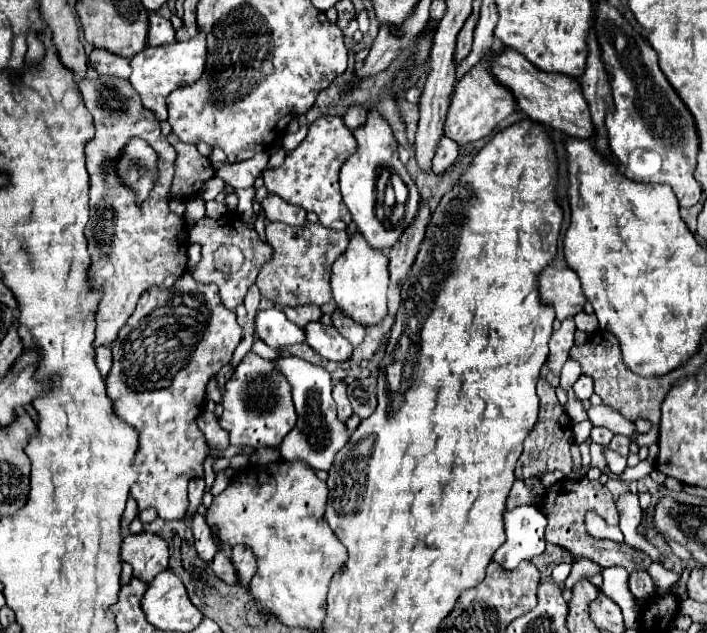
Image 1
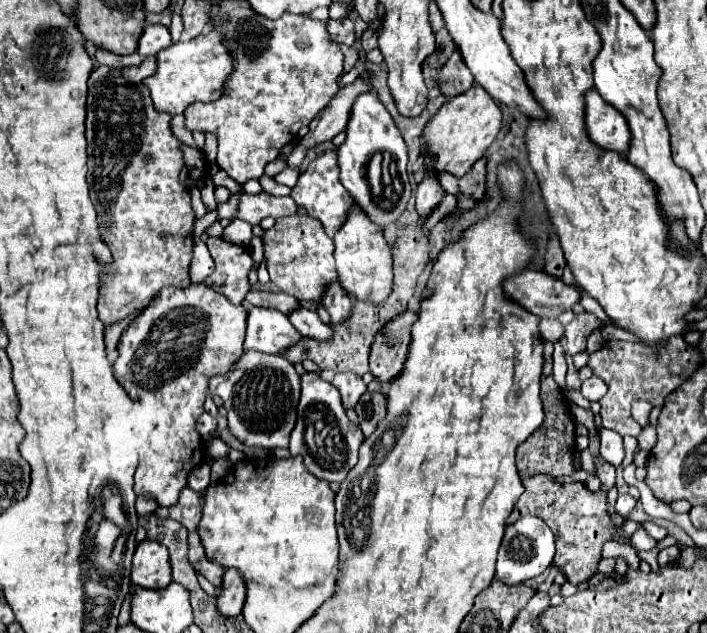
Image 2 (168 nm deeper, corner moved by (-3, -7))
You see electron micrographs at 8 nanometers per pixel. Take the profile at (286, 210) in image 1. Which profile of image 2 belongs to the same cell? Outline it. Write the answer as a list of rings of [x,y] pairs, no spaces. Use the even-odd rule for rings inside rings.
[[[260,192],[260,194],[244,194],[240,198],[238,218],[242,218],[252,226],[260,224],[262,218],[266,216],[278,220],[294,214],[298,214],[298,206],[290,196],[272,196],[268,192]]]

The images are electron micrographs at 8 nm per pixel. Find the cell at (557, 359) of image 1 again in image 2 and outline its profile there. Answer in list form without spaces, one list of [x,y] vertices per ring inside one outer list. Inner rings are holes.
[[[584,312],[584,314],[578,314],[568,326],[566,326],[566,352],[568,354],[576,354],[576,352],[580,352],[582,348],[584,348],[584,344],[586,344],[586,336],[592,332],[592,330],[596,330],[596,328],[600,328],[602,326],[602,322],[594,316],[594,314],[590,314],[590,312]]]

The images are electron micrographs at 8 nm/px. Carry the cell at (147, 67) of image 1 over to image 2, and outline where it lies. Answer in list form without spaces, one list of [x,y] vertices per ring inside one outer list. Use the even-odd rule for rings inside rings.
[[[212,30],[210,34],[196,36],[188,42],[176,42],[170,48],[162,50],[156,56],[156,72],[144,78],[144,86],[150,90],[154,108],[170,116],[182,114],[184,108],[192,102],[216,100],[222,94],[222,86],[232,72],[232,58],[220,40],[220,32]]]

